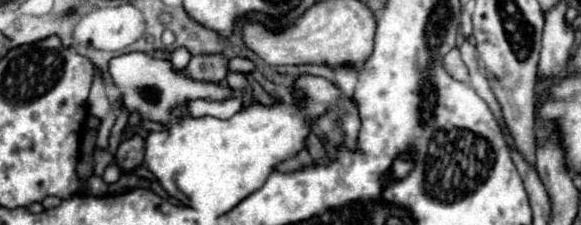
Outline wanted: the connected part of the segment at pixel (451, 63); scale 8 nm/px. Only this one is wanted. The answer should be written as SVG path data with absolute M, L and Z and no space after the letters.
M453 48L447 56L445 56L445 60L443 60L443 64L445 64L445 70L455 78L455 80L461 80L461 82L465 82L467 78L469 78L469 72L467 72L467 66L465 66L465 62L461 60L461 56L459 56L459 50L457 48Z

